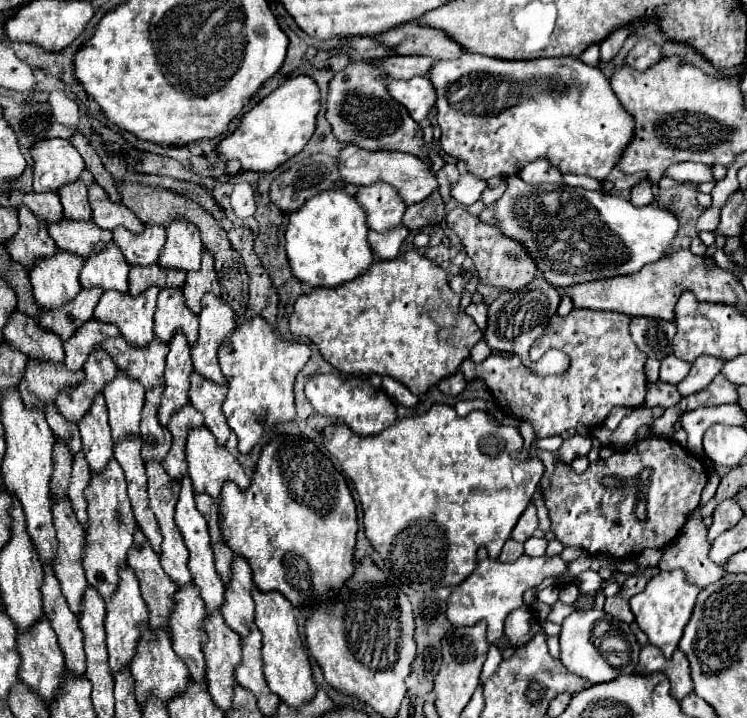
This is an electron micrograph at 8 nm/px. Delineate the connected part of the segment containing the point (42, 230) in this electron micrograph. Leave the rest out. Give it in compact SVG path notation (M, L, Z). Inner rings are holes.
M18 209L18 217L20 229L6 243L6 249L14 257L14 261L22 263L26 269L32 269L34 261L38 257L50 257L56 245L54 239L48 235L48 225L44 221L38 221L38 217L30 213L30 209Z

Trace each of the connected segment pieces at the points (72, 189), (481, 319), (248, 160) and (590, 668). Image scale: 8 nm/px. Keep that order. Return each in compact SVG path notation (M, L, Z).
M84 169L78 183L74 181L74 185L66 185L66 187L62 187L62 191L58 191L62 205L64 205L64 215L68 219L88 221L92 217L92 209L90 209L90 201L88 201L88 185L92 181L94 181L92 173L88 169Z
M470 303L468 307L466 307L466 313L470 315L470 317L474 317L474 321L476 321L476 325L484 331L486 329L486 305L484 303Z
M308 75L290 77L276 91L272 91L266 99L262 99L254 109L250 109L242 117L242 125L218 145L218 153L222 159L228 159L228 161L238 159L242 163L242 169L248 169L248 171L274 171L278 165L286 163L290 157L300 153L304 149L304 145L310 141L310 137L316 129L318 111L320 111L320 89L318 89L316 81Z
M574 611L568 615L562 623L560 633L560 661L578 677L586 679L588 685L606 683L620 675L634 673L634 667L638 663L640 645L630 629L628 623L618 621L616 617L610 617L604 611Z

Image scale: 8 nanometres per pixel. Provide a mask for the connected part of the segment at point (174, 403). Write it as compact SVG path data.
M176 333L170 339L170 353L166 359L164 373L164 393L158 405L158 419L162 425L168 425L172 413L188 403L190 373L194 371L190 361L190 345L182 333Z

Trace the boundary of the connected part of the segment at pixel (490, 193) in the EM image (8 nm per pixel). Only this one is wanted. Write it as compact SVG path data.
M504 180L501 185L495 189L485 189L481 195L482 202L489 206L496 202L505 192L507 188L507 182Z

